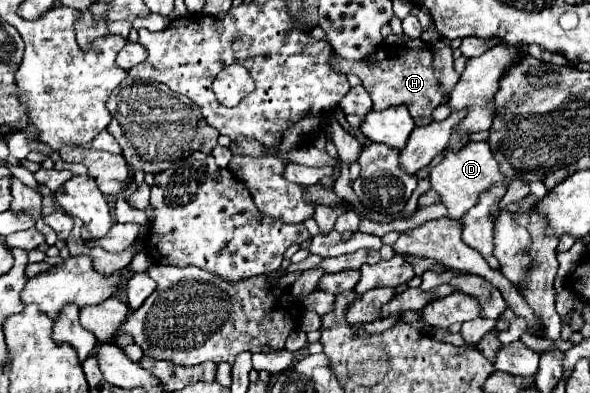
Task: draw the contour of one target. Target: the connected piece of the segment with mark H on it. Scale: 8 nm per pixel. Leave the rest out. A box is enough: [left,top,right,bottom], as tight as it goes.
[333,50,447,126]

